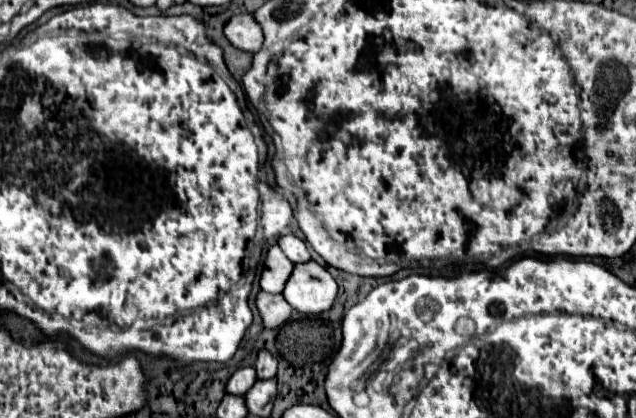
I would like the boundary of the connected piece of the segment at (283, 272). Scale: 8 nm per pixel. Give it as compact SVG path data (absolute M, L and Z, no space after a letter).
M272 245L266 261L264 261L264 271L260 277L260 285L268 293L282 293L286 287L286 279L290 279L294 271L294 263L286 259L282 249L278 245Z

